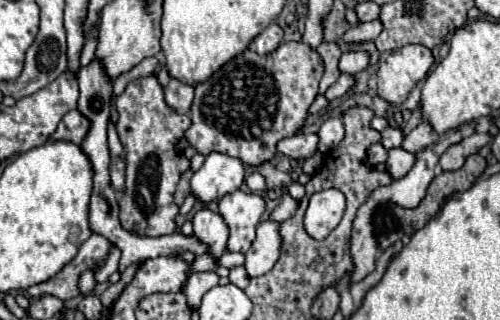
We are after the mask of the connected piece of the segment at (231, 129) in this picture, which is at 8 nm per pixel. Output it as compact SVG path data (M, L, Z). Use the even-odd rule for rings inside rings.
M283 42L269 56L247 50L227 62L207 82L195 86L191 126L185 138L203 156L221 152L239 158L247 166L271 162L277 154L277 142L301 132L309 106L317 98L323 70L323 58L305 42Z

